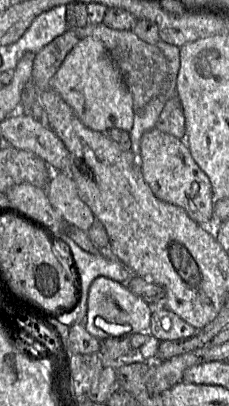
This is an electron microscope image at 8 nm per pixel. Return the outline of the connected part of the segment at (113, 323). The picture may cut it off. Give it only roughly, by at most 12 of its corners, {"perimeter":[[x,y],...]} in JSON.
{"perimeter":[[98,276],[84,326],[99,340],[148,332],[153,307]]}

